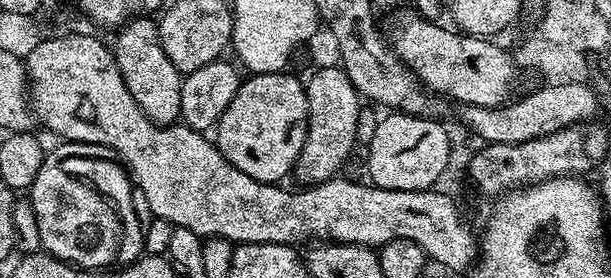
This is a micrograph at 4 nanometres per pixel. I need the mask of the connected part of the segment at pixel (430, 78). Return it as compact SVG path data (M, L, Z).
M420 18L405 21L395 32L395 44L393 40L395 55L407 67L414 70L425 88L444 98L452 96L453 99L460 100L463 106L473 108L497 108L508 103L512 99L511 87L515 84L515 68L517 69L512 53L510 56L505 49L498 48L490 39L469 36L450 27L442 28L442 26L442 23Z

